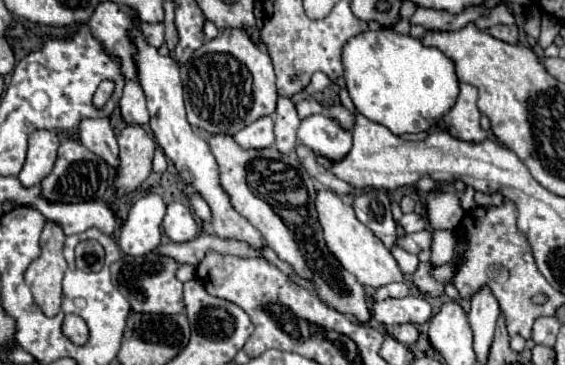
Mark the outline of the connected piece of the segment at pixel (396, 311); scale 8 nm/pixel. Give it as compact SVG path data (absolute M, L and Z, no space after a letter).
M416 296L374 300L370 312L378 322L386 326L398 326L406 322L424 324L432 316L430 304L424 298L416 298Z

